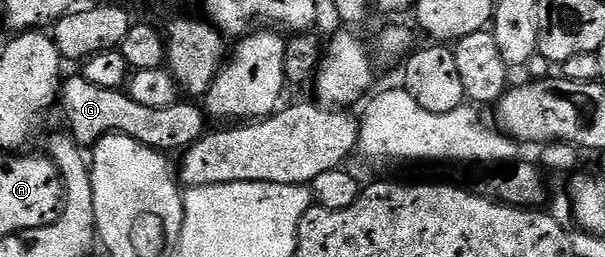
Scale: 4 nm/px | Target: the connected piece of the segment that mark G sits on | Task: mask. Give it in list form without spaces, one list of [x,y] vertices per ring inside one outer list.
[[[76,76],[61,85],[58,106],[59,109],[64,109],[67,133],[71,134],[81,148],[95,147],[107,134],[121,134],[138,140],[152,150],[183,152],[200,141],[206,133],[206,115],[203,109],[184,101],[188,100],[177,100],[173,106],[166,108],[146,108],[146,104],[135,103],[123,89],[98,88],[83,76]]]

